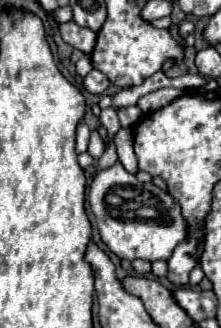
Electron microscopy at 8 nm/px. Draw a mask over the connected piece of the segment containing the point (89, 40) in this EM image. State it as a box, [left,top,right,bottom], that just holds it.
[60,21,96,53]

